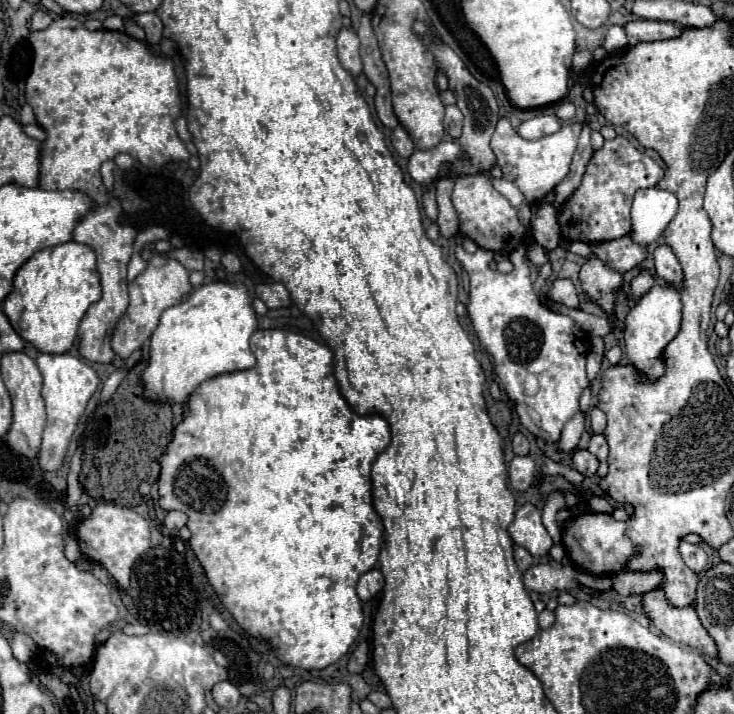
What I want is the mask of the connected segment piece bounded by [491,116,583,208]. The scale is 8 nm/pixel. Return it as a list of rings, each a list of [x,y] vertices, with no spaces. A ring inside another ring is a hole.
[[[501,116],[491,138],[491,150],[497,158],[497,164],[503,172],[503,178],[513,182],[525,196],[529,208],[535,208],[569,172],[571,156],[577,148],[577,140],[583,124],[565,124],[559,132],[543,136],[539,140],[525,140],[519,136],[517,128],[511,126],[509,118]]]

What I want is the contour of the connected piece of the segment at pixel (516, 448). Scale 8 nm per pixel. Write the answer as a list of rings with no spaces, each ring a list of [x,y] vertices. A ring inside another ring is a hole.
[[[517,432],[517,434],[513,436],[513,452],[519,454],[519,456],[529,454],[529,440],[527,440],[521,432]]]

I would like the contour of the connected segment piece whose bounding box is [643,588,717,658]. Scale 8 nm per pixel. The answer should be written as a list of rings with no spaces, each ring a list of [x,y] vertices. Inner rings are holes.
[[[661,588],[651,590],[643,594],[643,606],[647,616],[653,620],[653,624],[669,636],[677,644],[691,646],[695,650],[701,650],[713,658],[717,658],[717,646],[715,640],[709,636],[709,632],[703,628],[695,604],[677,608],[673,606]]]

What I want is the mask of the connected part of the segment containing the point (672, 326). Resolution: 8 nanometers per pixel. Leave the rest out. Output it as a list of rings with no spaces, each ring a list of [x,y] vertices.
[[[671,284],[653,286],[627,314],[625,328],[625,346],[629,362],[639,368],[639,372],[647,374],[651,380],[659,378],[665,372],[665,364],[661,358],[663,348],[677,336],[681,324],[681,298],[679,290]]]

